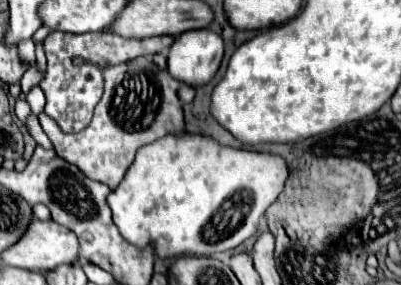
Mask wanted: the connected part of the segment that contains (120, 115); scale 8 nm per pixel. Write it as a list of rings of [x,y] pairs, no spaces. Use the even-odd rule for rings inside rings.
[[[137,57],[129,63],[105,69],[105,93],[95,107],[95,115],[87,129],[75,135],[63,135],[55,127],[55,121],[47,119],[45,113],[39,115],[39,123],[61,159],[75,165],[85,177],[115,189],[133,163],[139,147],[153,143],[167,133],[183,131],[183,109],[177,97],[179,85],[181,83],[167,71],[159,71],[151,57]]]

